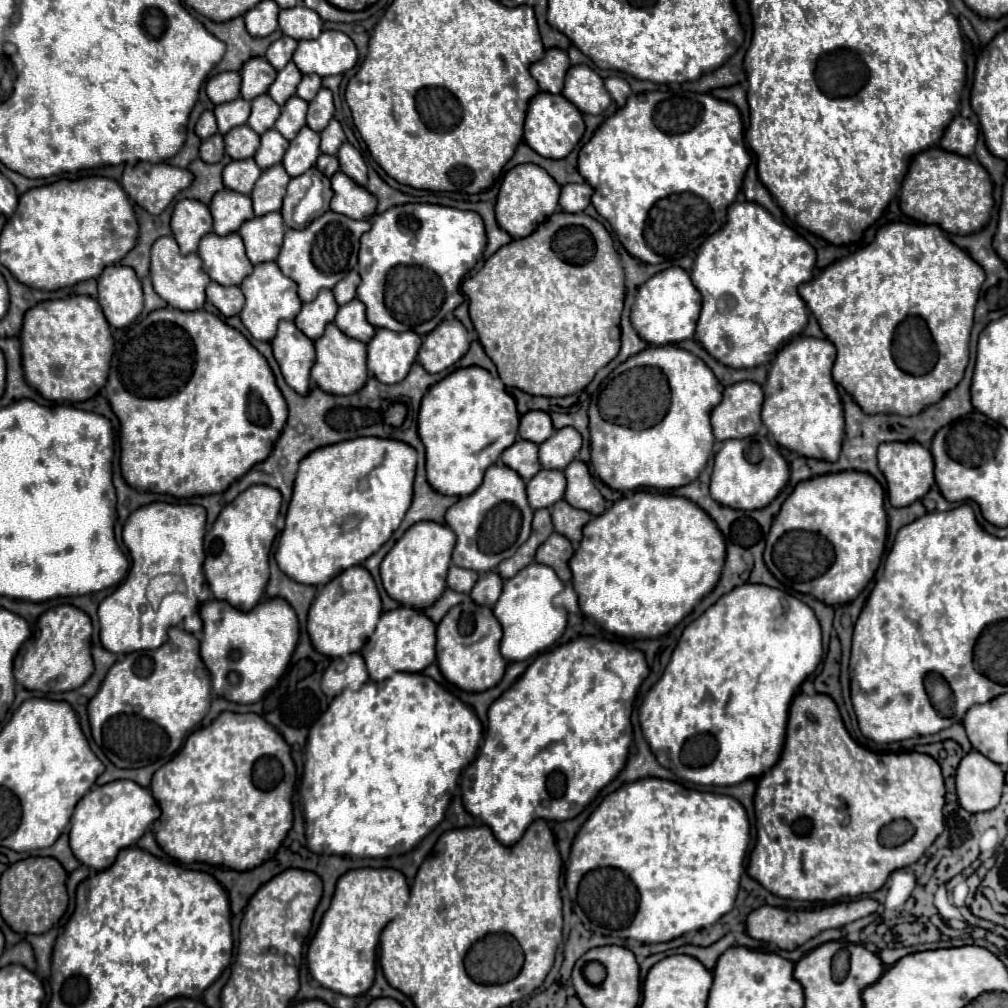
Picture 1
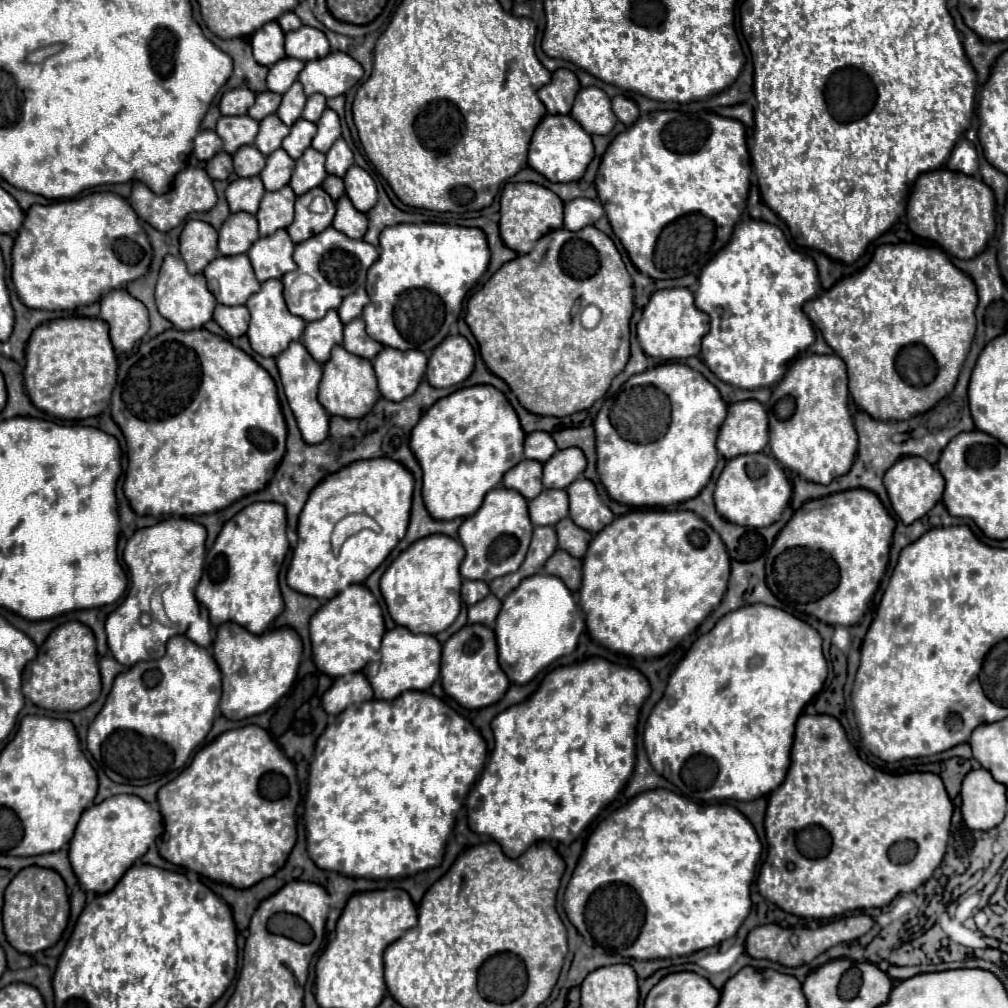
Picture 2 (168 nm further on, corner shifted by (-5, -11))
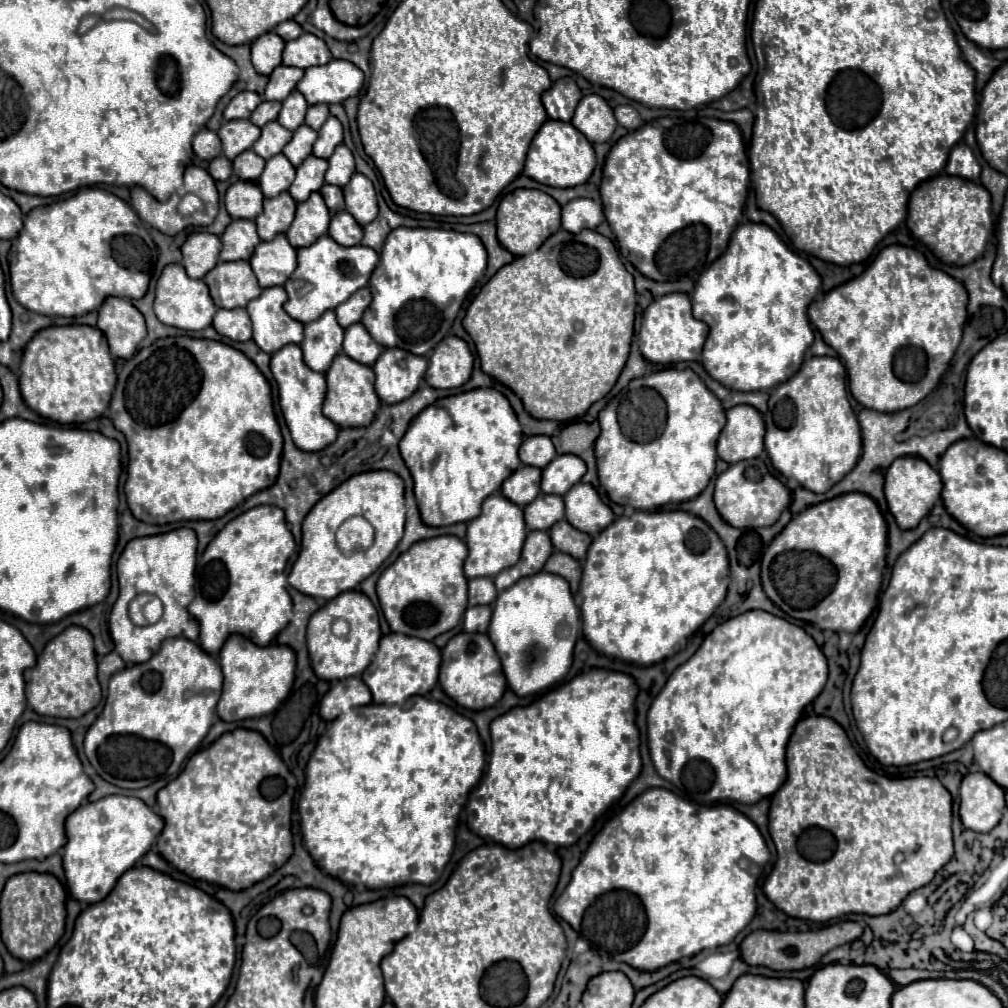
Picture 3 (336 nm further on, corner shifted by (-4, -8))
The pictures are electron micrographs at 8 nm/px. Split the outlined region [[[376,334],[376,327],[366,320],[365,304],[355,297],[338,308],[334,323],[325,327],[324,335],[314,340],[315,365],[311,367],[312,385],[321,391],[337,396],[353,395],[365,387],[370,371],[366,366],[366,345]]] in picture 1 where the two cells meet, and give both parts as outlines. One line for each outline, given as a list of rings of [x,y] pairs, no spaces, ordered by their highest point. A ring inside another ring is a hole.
[[[357,297],[338,308],[334,324],[349,338],[364,342],[366,345],[376,334],[376,327],[366,320],[365,304],[358,300]]]
[[[329,323],[328,327],[325,327],[324,335],[314,340],[314,349],[315,365],[311,367],[310,373],[314,387],[337,396],[353,395],[365,387],[371,375],[366,366],[367,351],[364,342],[349,338],[334,323]]]

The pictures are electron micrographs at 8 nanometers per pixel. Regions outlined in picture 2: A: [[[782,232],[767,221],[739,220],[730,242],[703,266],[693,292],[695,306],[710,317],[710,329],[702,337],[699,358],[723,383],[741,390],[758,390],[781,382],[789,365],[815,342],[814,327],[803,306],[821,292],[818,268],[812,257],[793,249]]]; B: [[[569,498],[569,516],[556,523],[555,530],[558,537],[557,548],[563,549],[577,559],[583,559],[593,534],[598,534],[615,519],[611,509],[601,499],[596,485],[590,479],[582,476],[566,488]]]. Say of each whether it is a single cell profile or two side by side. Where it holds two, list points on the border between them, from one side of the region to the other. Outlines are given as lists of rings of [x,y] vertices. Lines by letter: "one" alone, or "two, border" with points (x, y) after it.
A: one
B: two, border (568, 516), (580, 526), (592, 534)

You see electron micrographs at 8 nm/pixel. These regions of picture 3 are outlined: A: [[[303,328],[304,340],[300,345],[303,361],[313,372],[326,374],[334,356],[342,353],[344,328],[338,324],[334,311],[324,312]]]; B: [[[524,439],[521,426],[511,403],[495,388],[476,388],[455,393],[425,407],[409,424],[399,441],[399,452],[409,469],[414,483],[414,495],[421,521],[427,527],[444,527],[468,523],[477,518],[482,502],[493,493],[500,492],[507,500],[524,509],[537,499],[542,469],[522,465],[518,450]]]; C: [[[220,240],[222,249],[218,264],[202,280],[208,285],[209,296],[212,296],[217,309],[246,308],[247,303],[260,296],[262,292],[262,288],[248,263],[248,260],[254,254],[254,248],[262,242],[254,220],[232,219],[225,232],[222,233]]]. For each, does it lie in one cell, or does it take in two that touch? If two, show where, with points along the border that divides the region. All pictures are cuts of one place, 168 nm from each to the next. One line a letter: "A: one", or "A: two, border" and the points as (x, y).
A: one
B: two, border (521, 464), (502, 482), (499, 491)
C: two, border (219, 261), (235, 261), (238, 259), (247, 261)

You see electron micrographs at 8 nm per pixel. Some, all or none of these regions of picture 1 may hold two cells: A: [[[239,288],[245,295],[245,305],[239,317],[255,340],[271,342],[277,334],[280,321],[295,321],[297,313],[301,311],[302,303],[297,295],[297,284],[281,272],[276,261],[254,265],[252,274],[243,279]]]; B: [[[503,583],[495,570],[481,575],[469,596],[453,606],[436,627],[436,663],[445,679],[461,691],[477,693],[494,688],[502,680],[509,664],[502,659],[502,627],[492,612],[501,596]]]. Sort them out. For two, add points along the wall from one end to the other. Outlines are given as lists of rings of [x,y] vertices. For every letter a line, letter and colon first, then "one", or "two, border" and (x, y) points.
A: one
B: two, border (469, 596), (475, 603), (492, 608)

